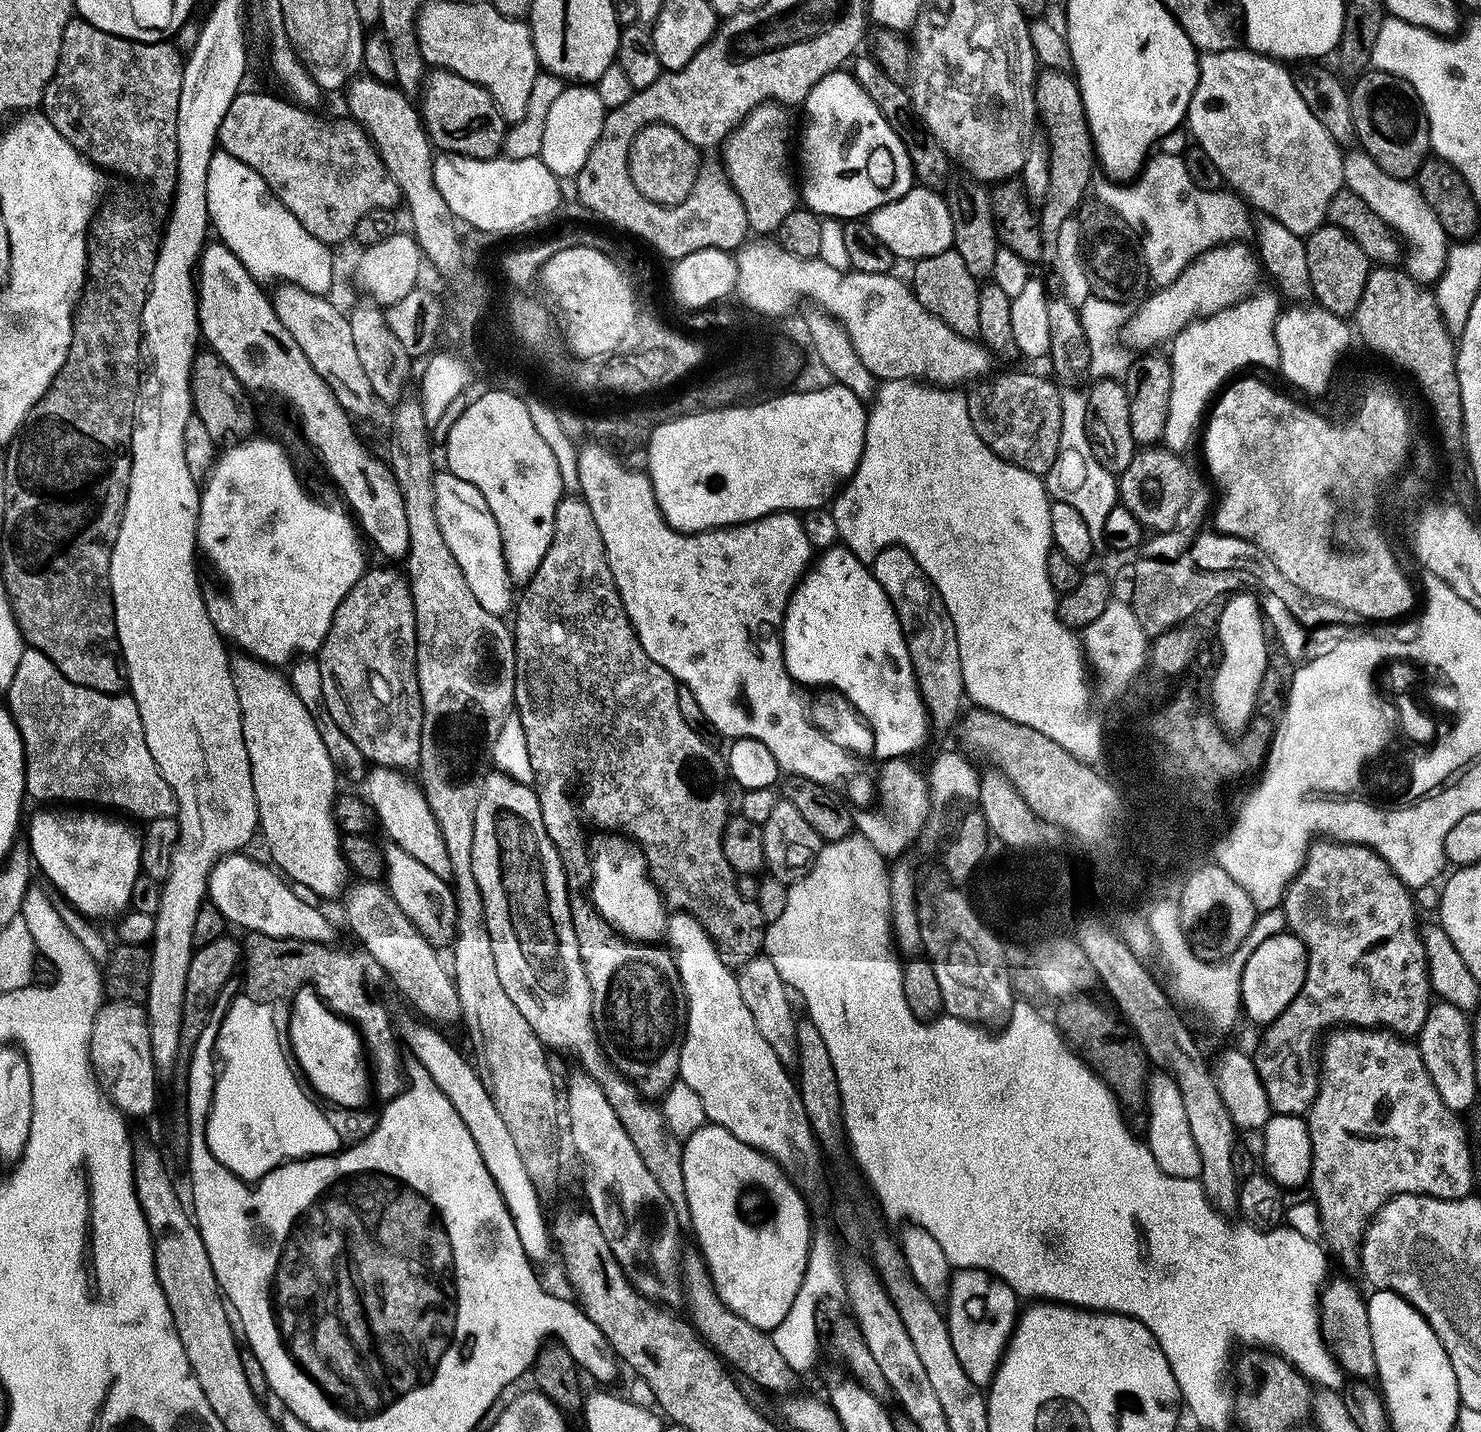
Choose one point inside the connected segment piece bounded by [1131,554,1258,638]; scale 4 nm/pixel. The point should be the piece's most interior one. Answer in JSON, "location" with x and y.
{"location":[1167,591]}

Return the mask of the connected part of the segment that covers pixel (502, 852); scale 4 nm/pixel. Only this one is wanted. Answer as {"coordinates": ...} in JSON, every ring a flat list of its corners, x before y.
{"coordinates":[[492,770,483,777,479,790,473,820,472,869,482,894,499,981,545,1048,557,1048,560,1052,577,1056,579,1067,595,1079,600,1076,606,1057,600,1047,600,1037,596,1035,596,1024,592,1021,592,987,586,978,572,925,572,901,568,892,570,877,558,850,546,834,546,826,542,826,542,810,536,789]]}

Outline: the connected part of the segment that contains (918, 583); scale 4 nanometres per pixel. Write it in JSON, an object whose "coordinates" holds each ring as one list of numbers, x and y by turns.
{"coordinates":[[896,544,877,552,870,561,872,576,886,590,890,602,894,606,894,614,900,623,900,629,904,631,904,641,910,654,912,673,916,676,916,685,920,688,920,696,924,699,924,707,928,709,928,718,933,729,944,732,948,727,955,725,962,715,962,709,966,704,964,695,964,679,962,678,962,662,958,658,958,638,954,630,954,622,948,616,946,606,942,598,936,593,935,586,929,582,924,571,914,562,914,558,904,548]]}

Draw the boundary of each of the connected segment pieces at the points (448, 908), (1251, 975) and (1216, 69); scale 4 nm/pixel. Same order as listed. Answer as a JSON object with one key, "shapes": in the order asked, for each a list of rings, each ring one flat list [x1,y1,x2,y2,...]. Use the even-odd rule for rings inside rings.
{"shapes":[[[388,840,384,844,381,847,385,869,384,882,392,900,433,948,444,950,451,947,456,938,457,924,455,889,445,877,434,874,396,843]],[[1285,930,1267,938,1252,954,1241,971,1240,1007,1243,1015,1259,1026,1273,1024,1290,1006,1290,1002,1302,990,1302,982,1306,978,1308,965,1308,949,1298,937]],[[1237,46,1230,50,1203,53,1200,56,1198,82,1194,86,1194,94,1190,98,1186,128,1192,131,1192,136,1196,139,1193,141,1199,148,1206,150,1206,154,1210,154,1210,159,1214,161,1214,166,1218,166,1218,170,1222,170,1225,185,1229,189,1239,193,1257,213,1269,215,1270,218,1280,222,1282,226,1286,226,1287,230,1293,231,1294,234,1300,237,1307,238,1316,228,1319,228,1327,221,1330,202,1344,188,1344,152,1341,145,1337,144,1334,138,1330,138,1326,126,1322,126,1322,122,1318,122,1316,113,1310,110,1310,106,1306,106,1302,94,1298,94,1298,86,1294,76,1291,76,1284,68,1287,67,1281,61,1273,60,1270,56,1263,56,1261,52,1253,52,1247,46]]]}

